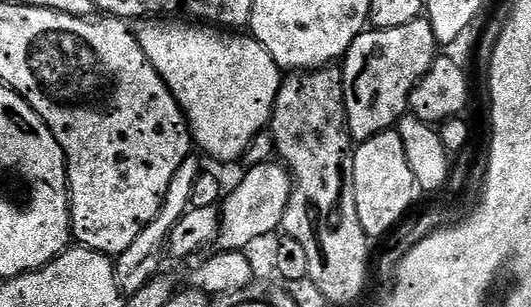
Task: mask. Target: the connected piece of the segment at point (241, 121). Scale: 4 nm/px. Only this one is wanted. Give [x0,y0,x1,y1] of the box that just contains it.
[136,16,283,162]

